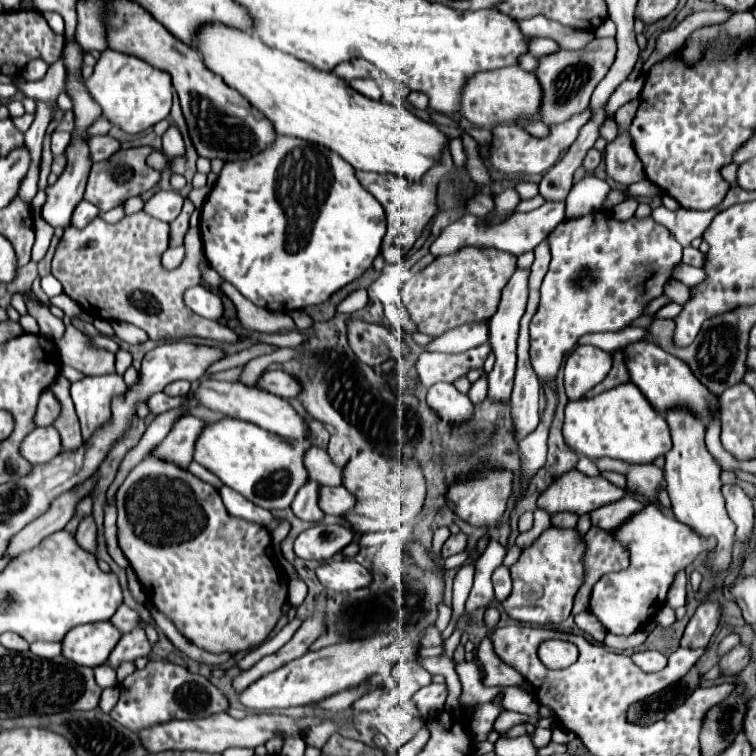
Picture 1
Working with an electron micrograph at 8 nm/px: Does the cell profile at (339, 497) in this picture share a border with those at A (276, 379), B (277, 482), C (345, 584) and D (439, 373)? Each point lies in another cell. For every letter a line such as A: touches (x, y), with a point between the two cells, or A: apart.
A: apart
B: apart
C: apart
D: apart

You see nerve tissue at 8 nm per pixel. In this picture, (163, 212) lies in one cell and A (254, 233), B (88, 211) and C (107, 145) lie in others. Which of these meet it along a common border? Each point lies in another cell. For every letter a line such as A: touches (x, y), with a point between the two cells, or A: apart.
A: apart
B: apart
C: apart

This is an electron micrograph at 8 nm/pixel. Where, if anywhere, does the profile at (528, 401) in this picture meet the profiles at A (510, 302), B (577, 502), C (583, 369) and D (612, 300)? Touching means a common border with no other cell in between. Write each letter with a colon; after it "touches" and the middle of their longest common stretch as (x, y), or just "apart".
A: touches (516, 348)
B: apart
C: apart
D: touches (529, 348)

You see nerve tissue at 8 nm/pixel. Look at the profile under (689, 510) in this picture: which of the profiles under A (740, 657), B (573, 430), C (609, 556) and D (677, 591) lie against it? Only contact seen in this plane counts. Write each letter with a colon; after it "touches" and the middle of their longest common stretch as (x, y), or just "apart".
A: apart
B: touches (670, 434)
C: apart
D: apart

